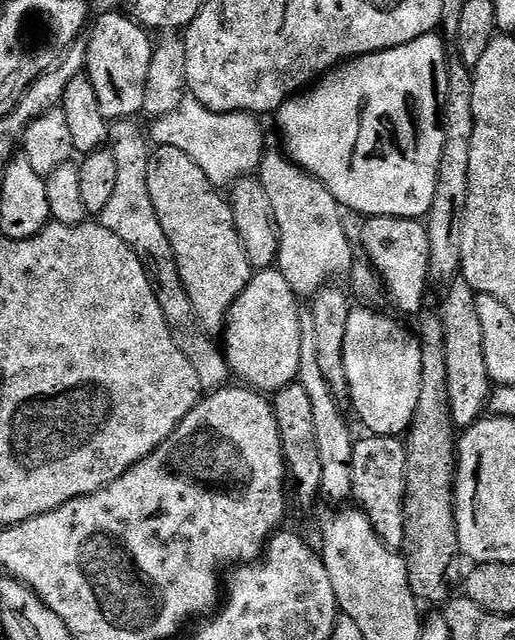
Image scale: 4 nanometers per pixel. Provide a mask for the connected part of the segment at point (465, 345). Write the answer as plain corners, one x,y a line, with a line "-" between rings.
458,280
447,287
446,294
449,295
445,303
439,306
439,313
447,348
447,394
453,425
464,428
473,426
486,413
495,383
487,372
487,356
483,356
483,323
479,321
477,291
472,290
465,281

